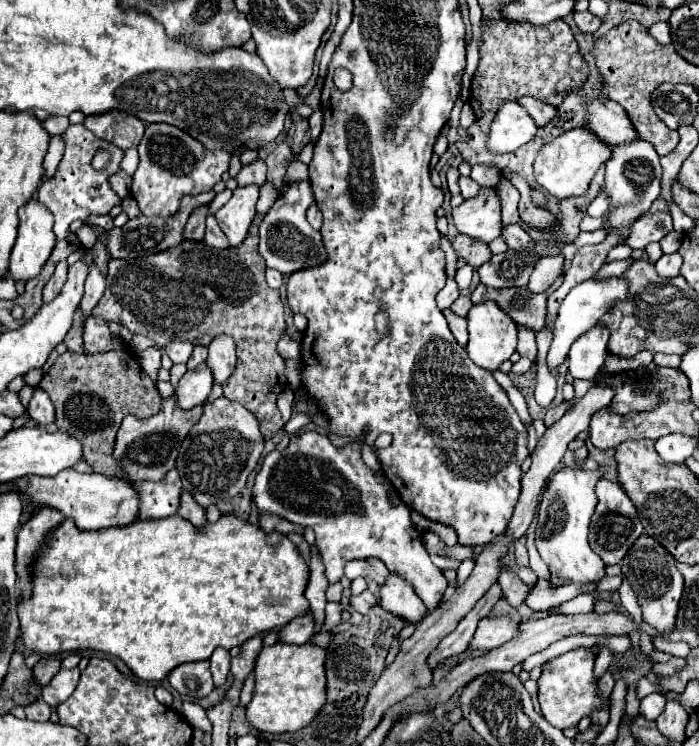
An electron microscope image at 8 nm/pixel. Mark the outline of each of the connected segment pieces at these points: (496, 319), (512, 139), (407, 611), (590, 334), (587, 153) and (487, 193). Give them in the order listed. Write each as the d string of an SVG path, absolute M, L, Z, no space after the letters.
M486 300L482 304L472 306L472 310L468 312L466 320L468 320L468 332L470 332L468 356L472 358L472 362L476 366L488 368L488 370L496 370L504 360L508 360L516 352L518 326L516 326L516 322L512 322L512 318L496 302Z
M506 102L504 108L496 114L494 124L488 132L486 148L492 154L514 152L522 144L530 142L536 134L536 124L532 118L518 106L518 102Z
M390 572L386 582L380 586L380 604L384 610L400 614L408 624L422 620L426 614L426 606L414 592L414 586L394 572Z
M596 324L576 338L568 354L572 378L592 380L598 374L608 356L608 338L610 330L604 324Z
M582 126L582 128L568 130L562 136L544 144L542 150L538 152L536 162L534 162L536 186L542 188L544 192L556 196L558 200L582 196L588 190L588 184L594 178L600 164L604 164L610 156L612 156L610 148L604 142L600 142L596 138L596 134L592 134L588 128Z
M482 186L478 196L464 200L452 210L458 232L482 242L492 242L500 236L500 194L494 186Z

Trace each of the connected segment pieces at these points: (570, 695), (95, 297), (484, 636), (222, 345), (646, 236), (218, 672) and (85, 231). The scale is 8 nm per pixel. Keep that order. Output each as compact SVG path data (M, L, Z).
M574 648L542 666L542 676L538 678L538 702L544 718L564 730L578 724L584 716L592 716L608 700L598 694L598 678L594 676L594 652L590 648Z
M90 264L90 272L88 272L86 284L84 284L84 298L80 302L80 308L84 310L84 314L90 316L90 310L102 298L104 288L106 288L106 274L96 264Z
M500 616L500 618L482 618L480 626L468 646L468 650L480 650L480 652L488 652L508 640L512 640L516 636L518 626L508 618L508 616Z
M226 334L222 338L214 338L214 342L208 346L208 360L206 366L212 370L214 384L226 384L228 378L234 372L236 366L236 350L234 340Z
M656 212L654 216L642 216L632 224L626 244L630 248L646 248L650 242L662 240L672 230L674 230L672 218L668 212Z
M216 648L214 654L210 656L210 664L212 664L212 676L214 676L214 684L222 686L228 672L230 672L230 654L224 648Z
M84 224L84 226L76 232L76 236L80 238L80 242L82 242L84 248L92 248L94 242L96 242L96 232L94 232L88 224Z

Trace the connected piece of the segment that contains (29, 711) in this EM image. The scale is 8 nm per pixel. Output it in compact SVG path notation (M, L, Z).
M38 698L36 702L32 702L32 704L28 704L26 708L24 708L24 712L26 712L26 718L28 720L36 720L36 722L46 722L48 718L50 718L50 706L42 700L42 698Z

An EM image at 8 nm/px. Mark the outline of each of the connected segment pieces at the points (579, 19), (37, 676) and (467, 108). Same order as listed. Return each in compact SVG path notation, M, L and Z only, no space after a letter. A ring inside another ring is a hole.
M590 10L574 12L574 22L582 32L588 32L588 34L594 34L602 24L602 20L598 16L594 16Z
M56 656L42 658L42 660L32 668L34 680L36 680L38 686L46 686L46 684L54 678L54 674L56 674L58 670L60 670L60 658L56 658Z
M466 102L464 104L464 108L462 108L462 116L460 116L460 126L464 128L464 130L468 130L472 124L476 122L476 116L474 116L474 110L472 110L472 106L470 106L470 102Z

